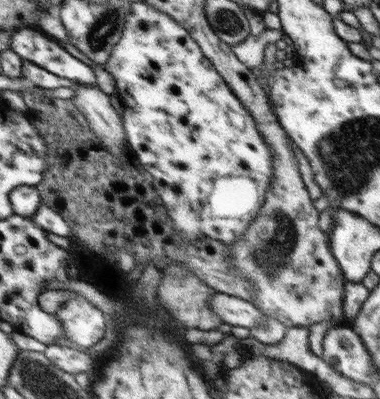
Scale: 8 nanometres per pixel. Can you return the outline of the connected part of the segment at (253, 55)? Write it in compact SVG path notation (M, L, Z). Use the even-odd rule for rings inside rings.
M266 29L261 34L249 34L241 43L232 45L232 50L249 69L259 68L264 63L264 51L268 43L275 43L283 37L281 29Z

